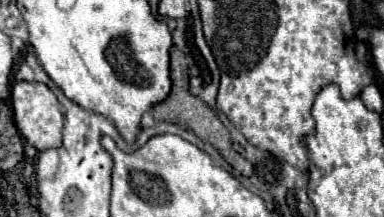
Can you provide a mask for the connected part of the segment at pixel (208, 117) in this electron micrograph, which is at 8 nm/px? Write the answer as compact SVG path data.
M172 48L172 50L170 50L170 78L172 78L172 90L170 90L168 98L162 100L162 102L158 102L156 106L152 106L152 116L154 116L154 120L158 120L158 122L160 122L160 120L162 120L162 122L172 122L172 124L178 124L178 126L184 126L184 128L192 130L198 138L202 138L204 142L212 144L212 146L222 154L222 158L224 158L236 172L240 172L242 176L250 178L250 174L252 174L252 164L250 164L246 158L242 158L242 156L232 148L230 132L228 132L228 130L224 128L224 124L218 120L216 112L214 112L204 100L200 100L200 98L196 98L196 96L192 96L192 94L188 92L188 62L186 62L186 56L184 56L184 52L182 52L180 48Z

